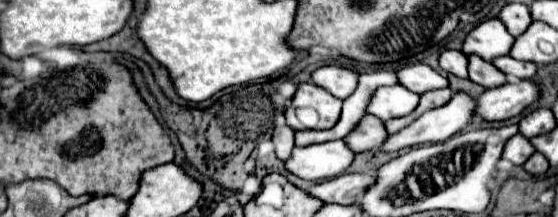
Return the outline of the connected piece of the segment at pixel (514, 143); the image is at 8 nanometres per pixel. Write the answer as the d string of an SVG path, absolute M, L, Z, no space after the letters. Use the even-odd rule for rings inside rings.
M515 134L507 142L507 146L503 150L503 158L507 158L513 164L525 164L533 152L535 152L533 144L529 140L525 140L521 134Z

